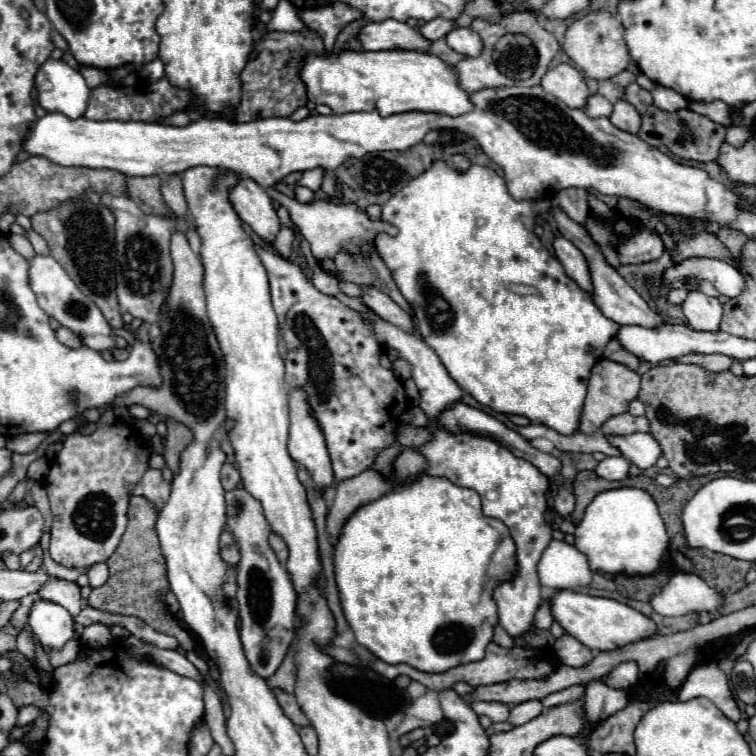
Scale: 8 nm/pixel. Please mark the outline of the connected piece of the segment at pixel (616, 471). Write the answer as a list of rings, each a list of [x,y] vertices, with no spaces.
[[[611,456],[611,458],[605,458],[603,462],[599,462],[595,472],[597,472],[597,476],[601,476],[605,480],[623,480],[623,478],[627,478],[629,462],[623,456]]]

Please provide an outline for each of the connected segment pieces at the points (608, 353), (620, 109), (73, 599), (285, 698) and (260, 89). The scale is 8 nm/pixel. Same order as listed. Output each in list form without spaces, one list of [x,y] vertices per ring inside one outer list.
[[[613,338],[613,340],[605,346],[605,350],[603,350],[603,358],[607,358],[607,360],[617,360],[617,362],[627,362],[629,356],[619,356],[621,350],[625,350],[625,348],[621,348],[619,340]]]
[[[623,96],[615,102],[613,114],[609,118],[611,118],[611,122],[615,126],[619,126],[621,130],[627,130],[631,134],[637,134],[639,128],[641,128],[641,116],[639,116],[639,112]]]
[[[49,576],[49,580],[43,584],[39,596],[43,600],[51,600],[51,602],[61,604],[63,608],[69,610],[71,616],[77,616],[79,610],[83,606],[87,606],[87,602],[81,600],[79,586],[75,582],[69,582],[69,580],[63,580],[63,578],[55,578],[55,576]]]
[[[273,688],[273,694],[277,696],[279,706],[283,708],[283,712],[289,716],[289,720],[291,720],[293,724],[297,724],[297,726],[307,726],[307,724],[309,724],[307,716],[301,712],[301,708],[299,708],[299,704],[297,704],[297,700],[295,700],[293,694],[287,694],[287,692],[277,690],[277,688]]]
[[[267,32],[257,38],[253,46],[257,56],[247,60],[241,70],[241,102],[233,110],[233,120],[251,122],[271,116],[289,118],[299,106],[307,104],[305,84],[301,84],[301,64],[307,54],[323,54],[323,40],[315,32],[311,32],[311,36],[299,32]]]

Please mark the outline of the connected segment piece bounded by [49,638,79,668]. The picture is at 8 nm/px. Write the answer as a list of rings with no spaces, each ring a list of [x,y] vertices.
[[[73,638],[65,644],[65,648],[61,650],[49,650],[49,658],[51,658],[51,666],[57,668],[57,666],[63,666],[63,664],[69,664],[77,658],[79,654],[79,640]]]

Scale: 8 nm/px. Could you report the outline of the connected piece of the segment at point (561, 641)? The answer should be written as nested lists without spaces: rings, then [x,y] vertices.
[[[563,634],[561,638],[557,638],[555,654],[557,654],[561,664],[573,666],[573,668],[581,668],[581,666],[585,666],[585,664],[589,664],[593,660],[591,650],[585,648],[579,640],[575,640],[569,634]]]

